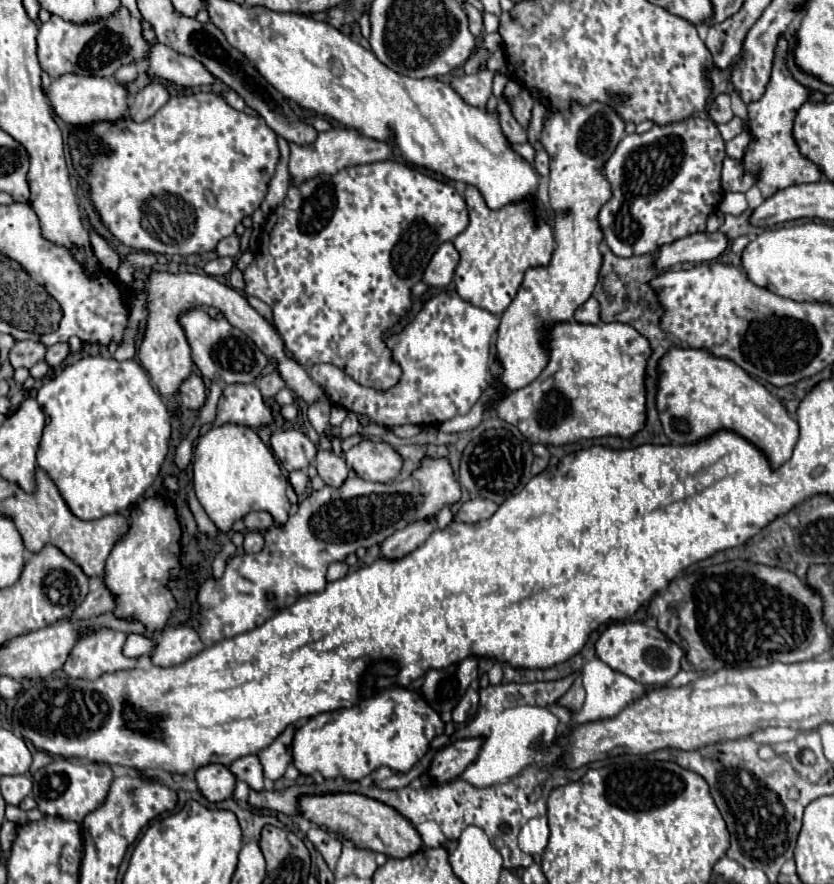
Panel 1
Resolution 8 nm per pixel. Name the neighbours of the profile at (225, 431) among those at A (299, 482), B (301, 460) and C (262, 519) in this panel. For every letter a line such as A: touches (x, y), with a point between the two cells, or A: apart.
A: touches (287, 480)
B: touches (278, 460)
C: touches (261, 510)

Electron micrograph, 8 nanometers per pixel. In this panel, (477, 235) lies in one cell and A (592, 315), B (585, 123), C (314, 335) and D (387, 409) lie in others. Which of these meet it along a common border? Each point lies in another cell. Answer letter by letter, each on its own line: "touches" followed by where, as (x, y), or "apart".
A: apart
B: touches (534, 266)
C: touches (467, 216)
D: touches (475, 305)

